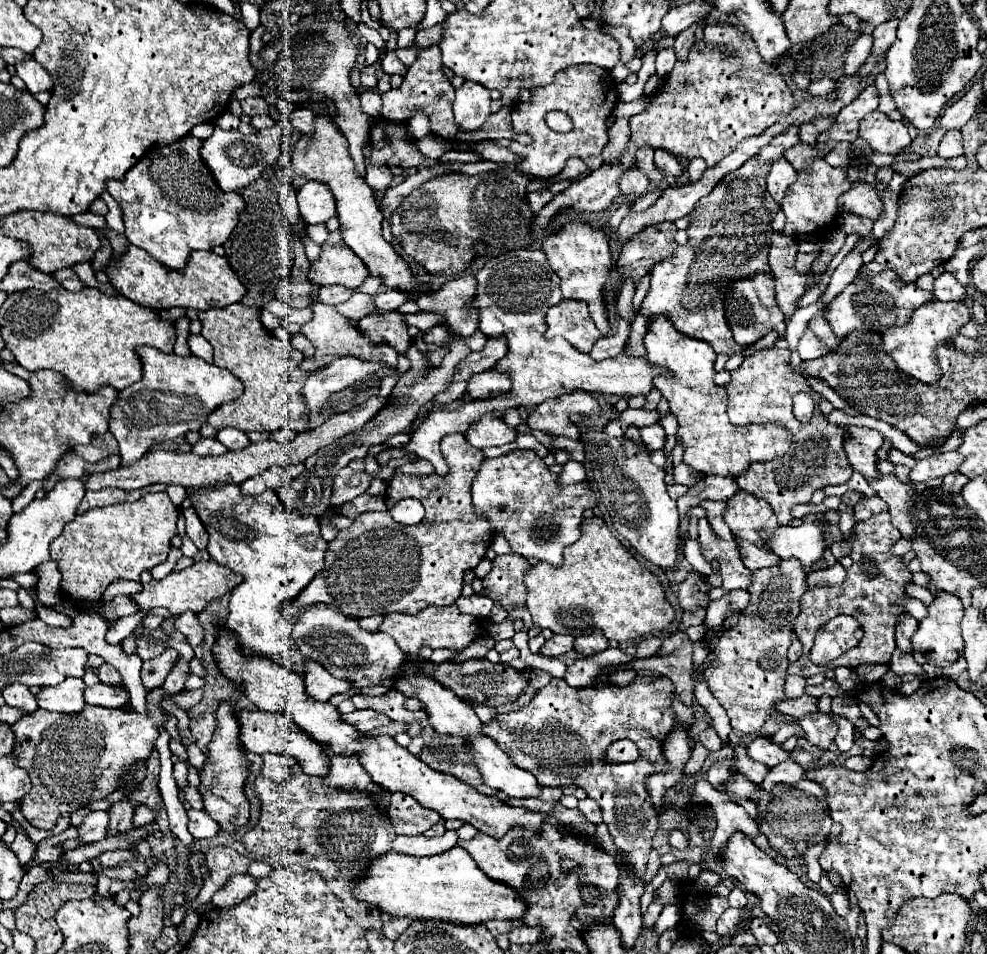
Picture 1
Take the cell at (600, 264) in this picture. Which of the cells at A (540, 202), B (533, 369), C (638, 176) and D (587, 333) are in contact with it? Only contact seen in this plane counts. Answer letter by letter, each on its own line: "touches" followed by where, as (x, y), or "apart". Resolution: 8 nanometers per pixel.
A: apart
B: touches (553, 271)
C: apart
D: touches (588, 311)

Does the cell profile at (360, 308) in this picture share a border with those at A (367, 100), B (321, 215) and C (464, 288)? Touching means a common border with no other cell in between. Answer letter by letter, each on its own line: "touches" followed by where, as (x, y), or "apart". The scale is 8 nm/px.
A: apart
B: apart
C: apart

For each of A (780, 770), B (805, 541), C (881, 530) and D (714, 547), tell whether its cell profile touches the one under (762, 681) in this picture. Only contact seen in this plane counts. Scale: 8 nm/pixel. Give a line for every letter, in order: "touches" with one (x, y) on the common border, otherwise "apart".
A: apart
B: touches (800, 563)
C: touches (798, 613)
D: touches (749, 581)

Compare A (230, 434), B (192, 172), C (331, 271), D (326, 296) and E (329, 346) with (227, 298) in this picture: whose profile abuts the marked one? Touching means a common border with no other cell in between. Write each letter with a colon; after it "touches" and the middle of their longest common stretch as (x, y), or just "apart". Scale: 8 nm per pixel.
A: apart
B: touches (164, 264)
C: apart
D: apart
E: apart

